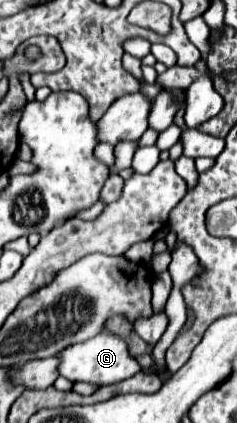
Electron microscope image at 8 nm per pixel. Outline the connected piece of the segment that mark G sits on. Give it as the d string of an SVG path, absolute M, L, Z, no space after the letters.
M102 332L96 338L90 338L86 342L74 344L66 350L60 352L60 376L68 378L70 382L94 382L94 384L114 384L120 380L126 380L138 372L142 372L142 368L136 364L134 358L130 358L126 342L114 334Z

